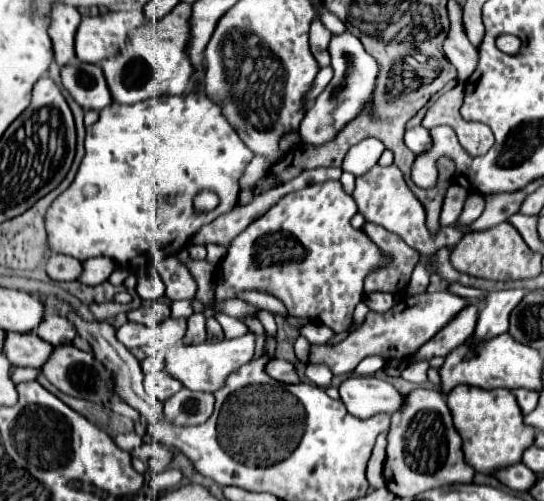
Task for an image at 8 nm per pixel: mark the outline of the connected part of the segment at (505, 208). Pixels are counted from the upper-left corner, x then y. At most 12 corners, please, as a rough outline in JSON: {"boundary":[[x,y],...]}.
{"boundary":[[527,190],[485,196],[485,212],[467,232],[487,230],[519,212]]}

